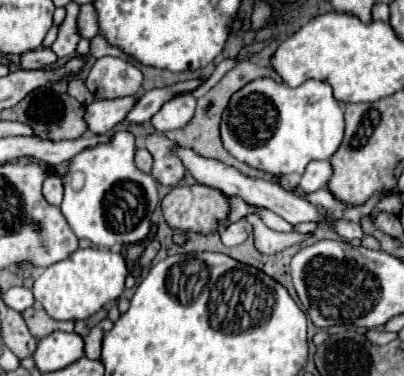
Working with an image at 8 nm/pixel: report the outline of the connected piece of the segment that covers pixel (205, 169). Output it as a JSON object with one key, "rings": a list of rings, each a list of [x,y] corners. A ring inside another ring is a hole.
{"rings":[[[177,145],[175,147],[175,153],[177,157],[183,161],[185,169],[195,177],[197,183],[203,183],[203,185],[209,185],[209,187],[215,187],[215,189],[221,189],[225,195],[229,197],[241,197],[245,199],[247,203],[251,205],[259,205],[259,207],[267,207],[275,213],[279,213],[285,221],[289,221],[291,225],[297,225],[297,223],[303,223],[303,221],[325,221],[327,215],[321,213],[317,207],[313,207],[311,203],[307,203],[303,197],[297,197],[285,189],[281,189],[277,183],[273,181],[265,181],[265,179],[259,179],[259,177],[251,177],[251,175],[245,175],[241,173],[237,167],[233,165],[227,165],[223,161],[217,161],[217,159],[207,159],[199,153],[195,153],[193,149],[187,149],[187,147],[181,147]]]}

